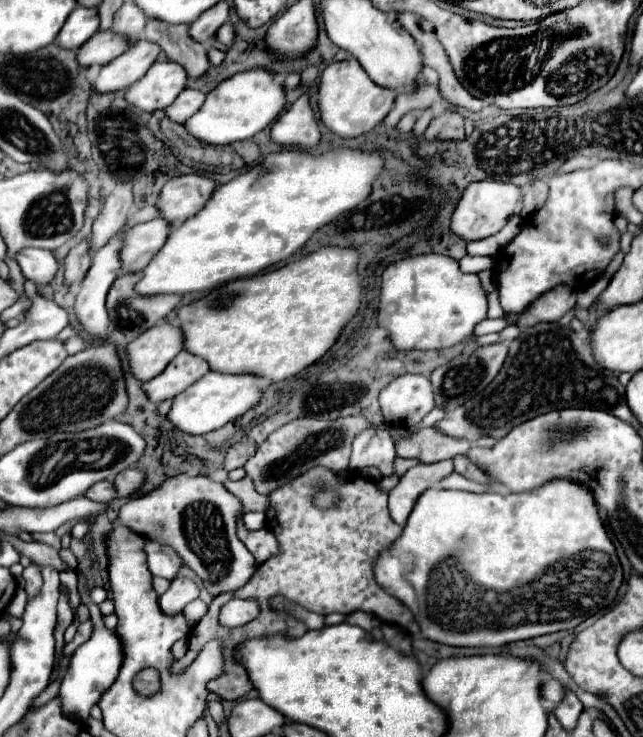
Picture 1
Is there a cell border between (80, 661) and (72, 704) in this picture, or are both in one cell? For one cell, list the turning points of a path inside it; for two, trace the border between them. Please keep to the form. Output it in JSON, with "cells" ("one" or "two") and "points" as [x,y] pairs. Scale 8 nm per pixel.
{"cells":"one","points":[[80,683]]}

